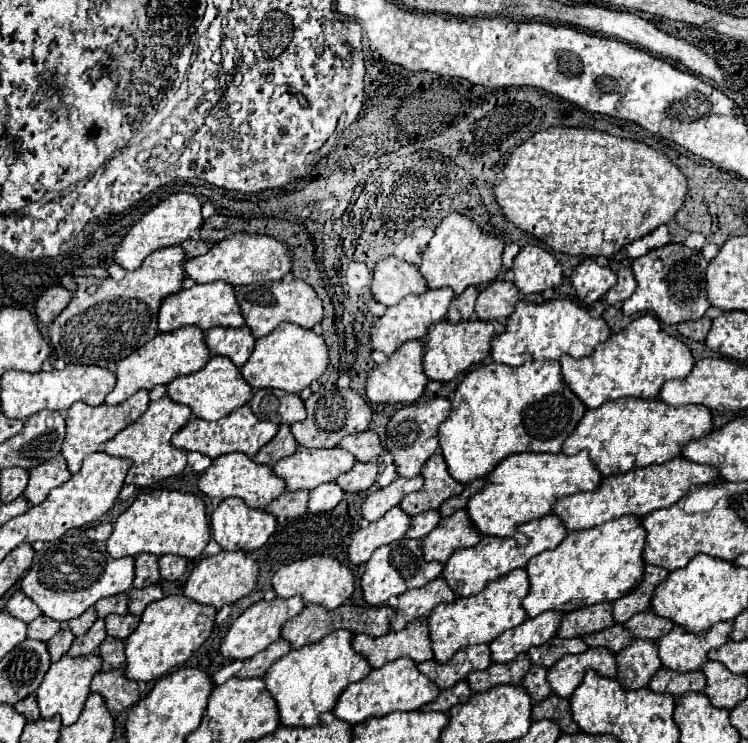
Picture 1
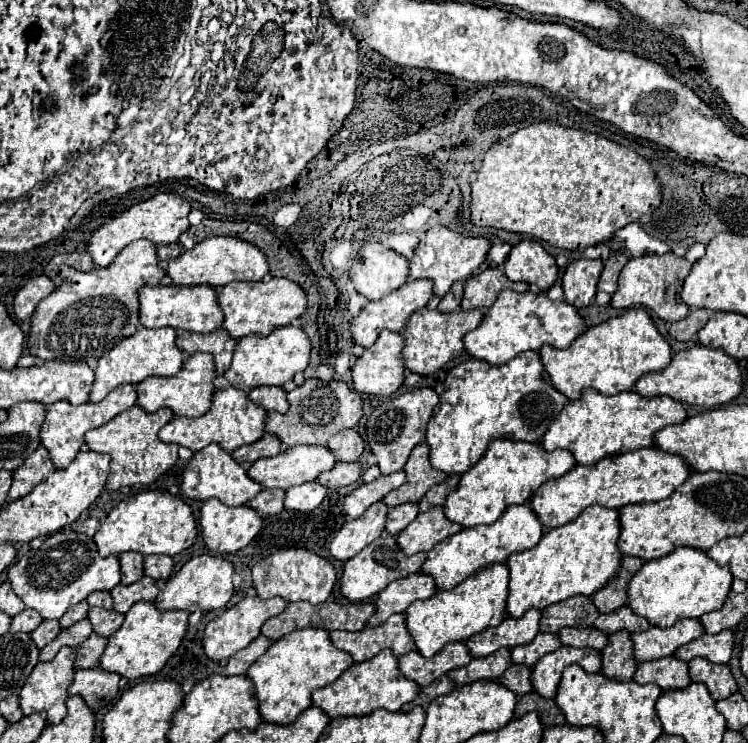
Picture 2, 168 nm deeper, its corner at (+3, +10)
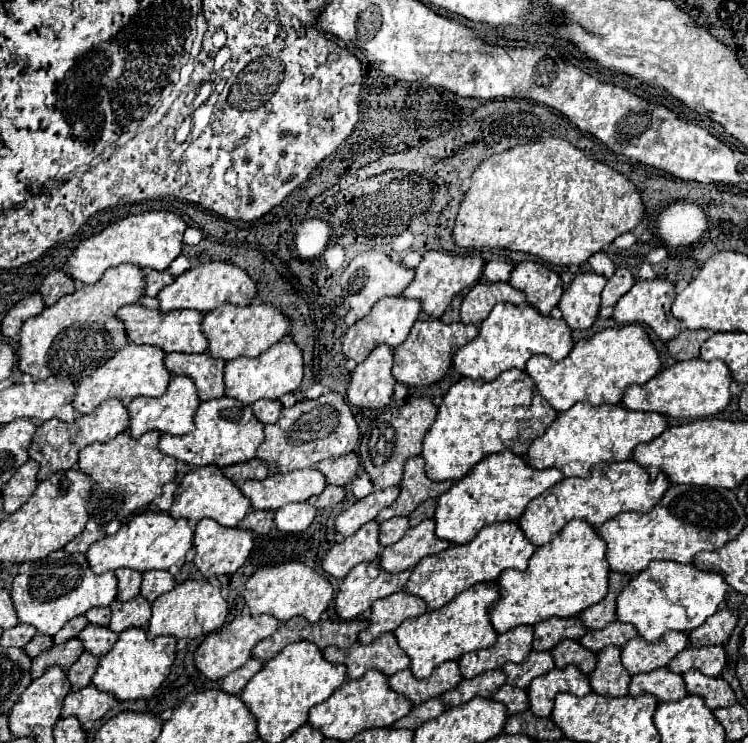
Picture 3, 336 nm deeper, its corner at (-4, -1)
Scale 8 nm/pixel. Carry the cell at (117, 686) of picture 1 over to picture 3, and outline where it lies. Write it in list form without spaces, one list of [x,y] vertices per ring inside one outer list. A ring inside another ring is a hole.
[[[87,685],[81,691],[71,691],[65,697],[61,717],[77,717],[79,723],[101,719],[113,705],[115,697],[111,693],[103,693],[93,685]]]

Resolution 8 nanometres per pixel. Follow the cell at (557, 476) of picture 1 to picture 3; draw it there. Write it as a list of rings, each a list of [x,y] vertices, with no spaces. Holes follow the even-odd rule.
[[[499,451],[485,457],[469,475],[459,479],[445,495],[437,499],[435,509],[435,535],[439,539],[465,545],[473,541],[473,537],[491,523],[501,521],[517,521],[517,517],[525,511],[527,503],[537,495],[545,493],[561,481],[561,471],[557,469],[531,469],[527,467],[523,457],[513,455],[511,451]]]

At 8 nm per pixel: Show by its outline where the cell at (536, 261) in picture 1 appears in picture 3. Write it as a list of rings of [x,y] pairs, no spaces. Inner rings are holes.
[[[537,261],[519,263],[513,269],[509,283],[515,289],[523,291],[527,303],[535,307],[541,315],[549,315],[563,295],[561,277]]]

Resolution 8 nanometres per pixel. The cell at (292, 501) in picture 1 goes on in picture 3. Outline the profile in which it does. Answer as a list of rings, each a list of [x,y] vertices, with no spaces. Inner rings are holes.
[[[257,509],[249,511],[237,527],[251,531],[255,535],[265,535],[275,527],[273,525],[273,511],[257,511]]]

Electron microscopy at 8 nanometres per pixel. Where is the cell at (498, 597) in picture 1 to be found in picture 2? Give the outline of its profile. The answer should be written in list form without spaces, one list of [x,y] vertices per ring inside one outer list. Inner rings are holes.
[[[492,564],[478,574],[466,578],[466,582],[458,584],[452,590],[440,590],[428,600],[416,600],[406,610],[406,624],[408,632],[412,634],[418,652],[424,658],[432,658],[440,652],[446,644],[464,642],[472,634],[482,632],[486,628],[498,626],[506,614],[506,600],[508,600],[508,580],[510,570],[506,564]]]

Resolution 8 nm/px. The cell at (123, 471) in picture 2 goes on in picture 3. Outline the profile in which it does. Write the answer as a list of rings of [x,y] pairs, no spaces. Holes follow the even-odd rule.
[[[149,431],[139,439],[133,439],[129,433],[119,433],[105,443],[93,443],[81,449],[77,461],[79,471],[89,475],[97,483],[95,495],[89,493],[89,517],[93,521],[107,525],[109,521],[119,517],[119,521],[125,523],[127,517],[159,497],[165,483],[171,483],[175,479],[177,461],[157,449],[159,437],[159,431]]]

